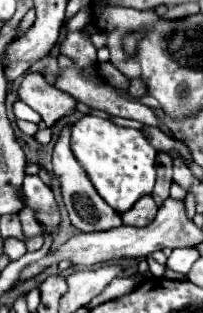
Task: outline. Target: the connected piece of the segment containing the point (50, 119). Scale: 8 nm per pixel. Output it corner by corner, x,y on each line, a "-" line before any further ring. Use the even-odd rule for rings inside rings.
39,72
23,76
17,96
19,100
25,100
25,104
29,104
33,110
37,110
47,126
53,126
61,116
69,114
75,108
73,96
57,90

